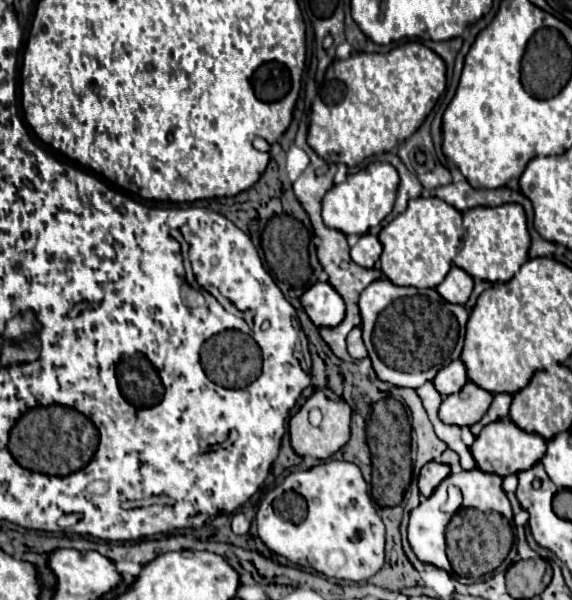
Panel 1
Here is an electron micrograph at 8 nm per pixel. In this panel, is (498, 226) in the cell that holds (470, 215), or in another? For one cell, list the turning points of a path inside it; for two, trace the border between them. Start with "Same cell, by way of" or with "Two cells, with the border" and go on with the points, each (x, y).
Same cell, by way of (485, 215)

